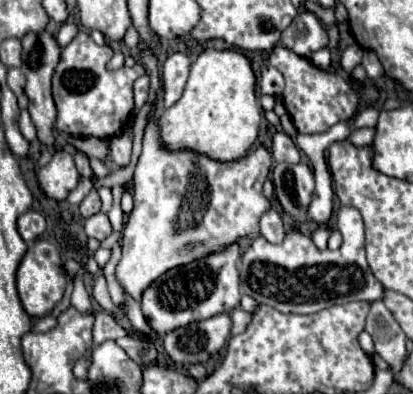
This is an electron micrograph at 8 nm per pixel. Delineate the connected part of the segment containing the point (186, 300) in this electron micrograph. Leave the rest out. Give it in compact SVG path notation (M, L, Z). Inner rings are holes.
M231 244L219 254L211 254L203 260L191 262L181 268L173 268L163 276L159 276L141 296L141 308L151 328L159 336L165 336L167 332L173 332L175 328L181 328L189 322L231 312L241 300L237 260L239 260L239 244Z

